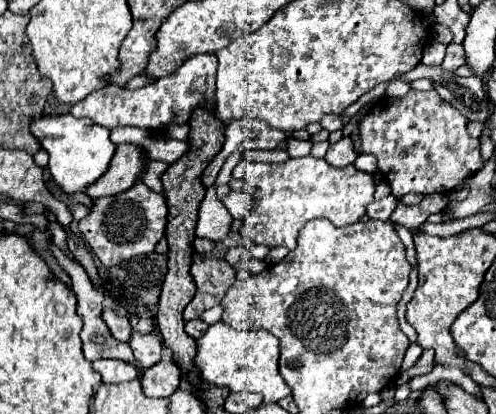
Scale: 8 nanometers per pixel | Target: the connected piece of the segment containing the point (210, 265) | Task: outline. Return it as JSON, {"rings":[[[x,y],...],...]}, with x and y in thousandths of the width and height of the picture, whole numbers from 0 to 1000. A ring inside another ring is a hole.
{"rings":[[[393,623],[385,643],[385,671],[397,691],[393,720],[369,754],[369,773],[405,763],[409,749],[429,744],[446,729],[446,715],[474,681],[474,647],[450,623]]]}

